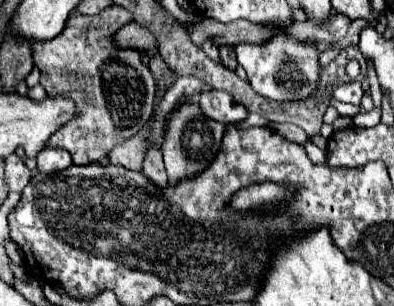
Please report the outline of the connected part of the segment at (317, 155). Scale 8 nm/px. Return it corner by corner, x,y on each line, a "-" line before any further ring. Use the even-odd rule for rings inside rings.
308,139
304,147
306,147
306,153
308,153
308,157
310,157
314,163
324,163
324,161
326,161
326,151
318,149
318,147
312,143
312,139

